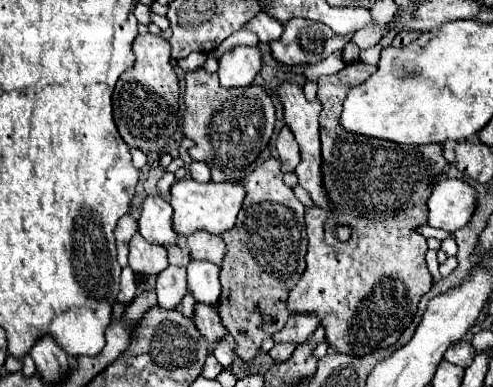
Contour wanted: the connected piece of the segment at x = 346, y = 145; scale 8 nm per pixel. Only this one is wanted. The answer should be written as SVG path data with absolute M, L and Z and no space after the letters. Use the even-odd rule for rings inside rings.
M355 61L353 65L345 65L339 73L319 77L317 81L317 99L323 105L321 111L321 143L323 143L323 183L333 201L335 211L325 211L311 207L305 211L307 223L307 269L301 275L295 289L289 291L287 309L297 313L311 313L319 317L325 329L325 341L337 353L347 353L353 357L369 355L377 349L385 349L397 343L401 333L411 325L413 315L417 311L419 299L431 289L431 275L427 271L425 253L427 241L423 235L415 233L413 227L425 225L425 201L429 197L429 189L433 185L433 177L443 173L447 161L441 151L443 145L393 145L391 141L377 141L371 137L357 137L353 133L345 133L339 125L341 103L349 87L359 85L373 73L375 65L367 65ZM337 225L349 225L353 235L347 243L335 239L333 229Z

